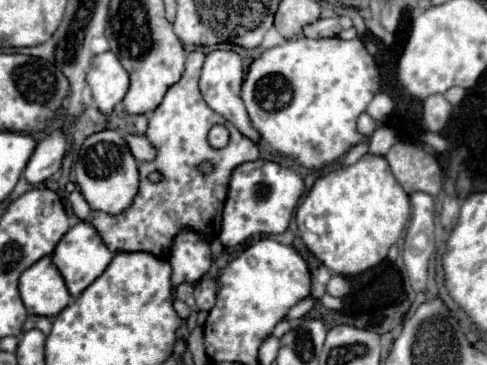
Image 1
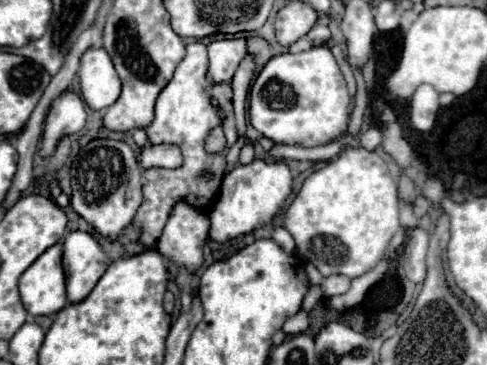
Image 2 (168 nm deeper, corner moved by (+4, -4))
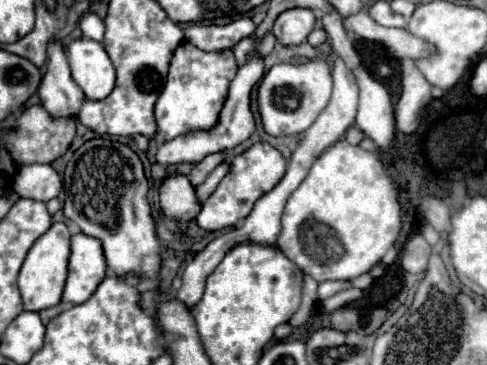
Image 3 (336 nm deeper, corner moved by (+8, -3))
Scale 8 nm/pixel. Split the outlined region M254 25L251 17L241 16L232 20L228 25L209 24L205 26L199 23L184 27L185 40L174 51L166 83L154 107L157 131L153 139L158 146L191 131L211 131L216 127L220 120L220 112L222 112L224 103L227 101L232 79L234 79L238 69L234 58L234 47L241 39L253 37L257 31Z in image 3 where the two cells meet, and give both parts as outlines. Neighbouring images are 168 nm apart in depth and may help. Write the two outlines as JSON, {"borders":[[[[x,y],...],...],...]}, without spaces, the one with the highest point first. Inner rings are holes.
{"borders":[[[[241,16],[232,20],[228,25],[209,24],[205,26],[201,23],[186,25],[183,32],[185,40],[201,51],[223,52],[234,50],[235,45],[241,39],[253,37],[257,31],[254,25],[251,17]]],[[[183,40],[174,51],[166,83],[154,107],[157,131],[153,139],[158,146],[191,131],[214,129],[237,69],[233,50],[207,53]]]]}

